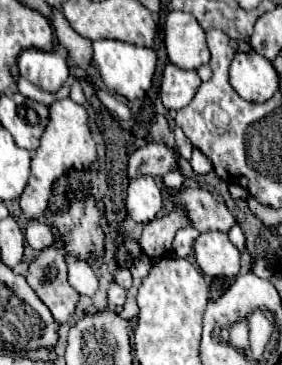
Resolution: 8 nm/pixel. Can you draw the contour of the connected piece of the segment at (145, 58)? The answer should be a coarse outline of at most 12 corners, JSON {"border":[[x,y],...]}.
{"border":[[101,39],[93,63],[105,87],[129,101],[151,89],[149,47]]}

